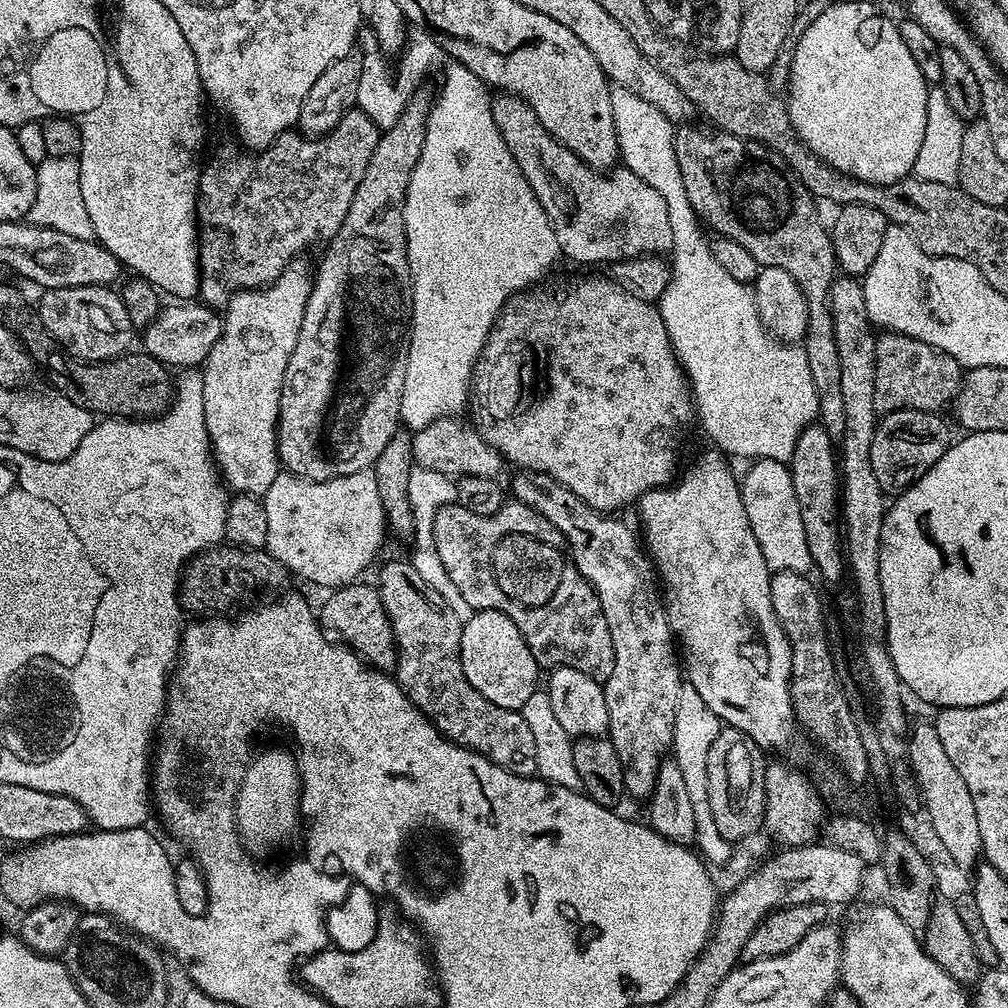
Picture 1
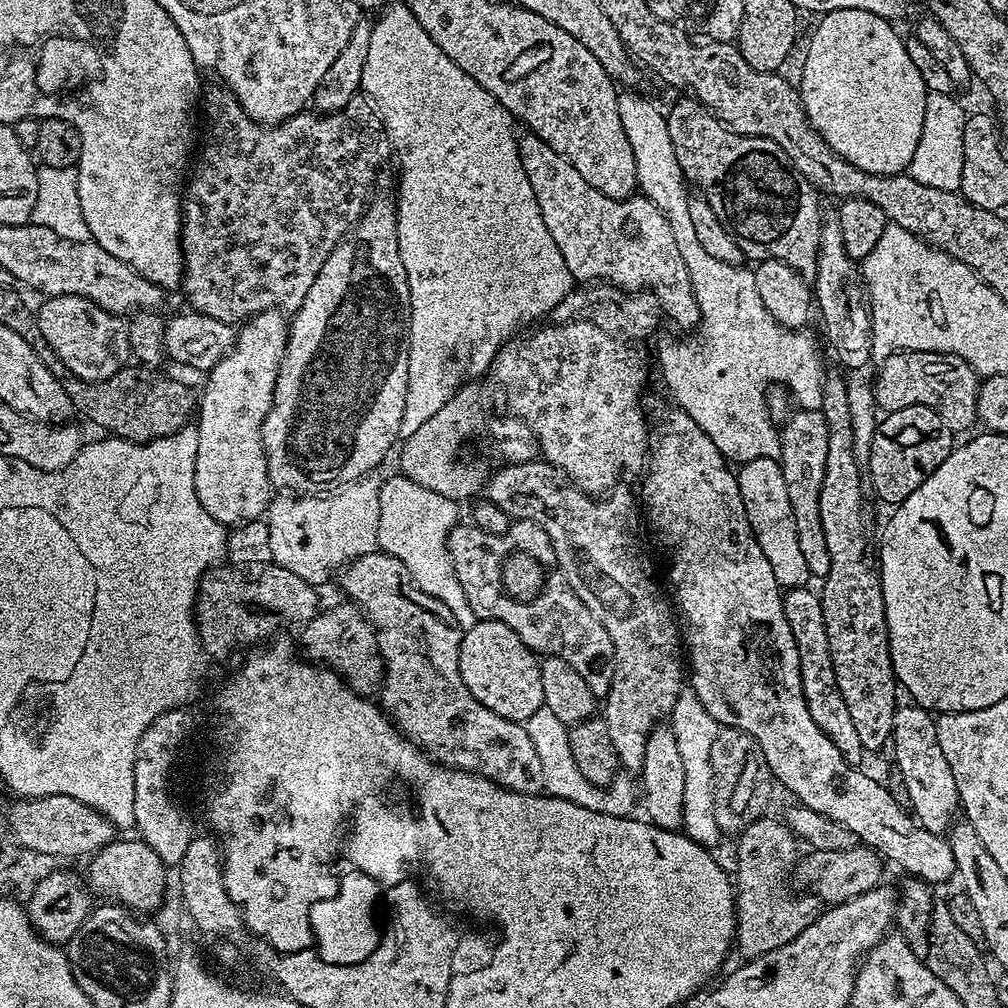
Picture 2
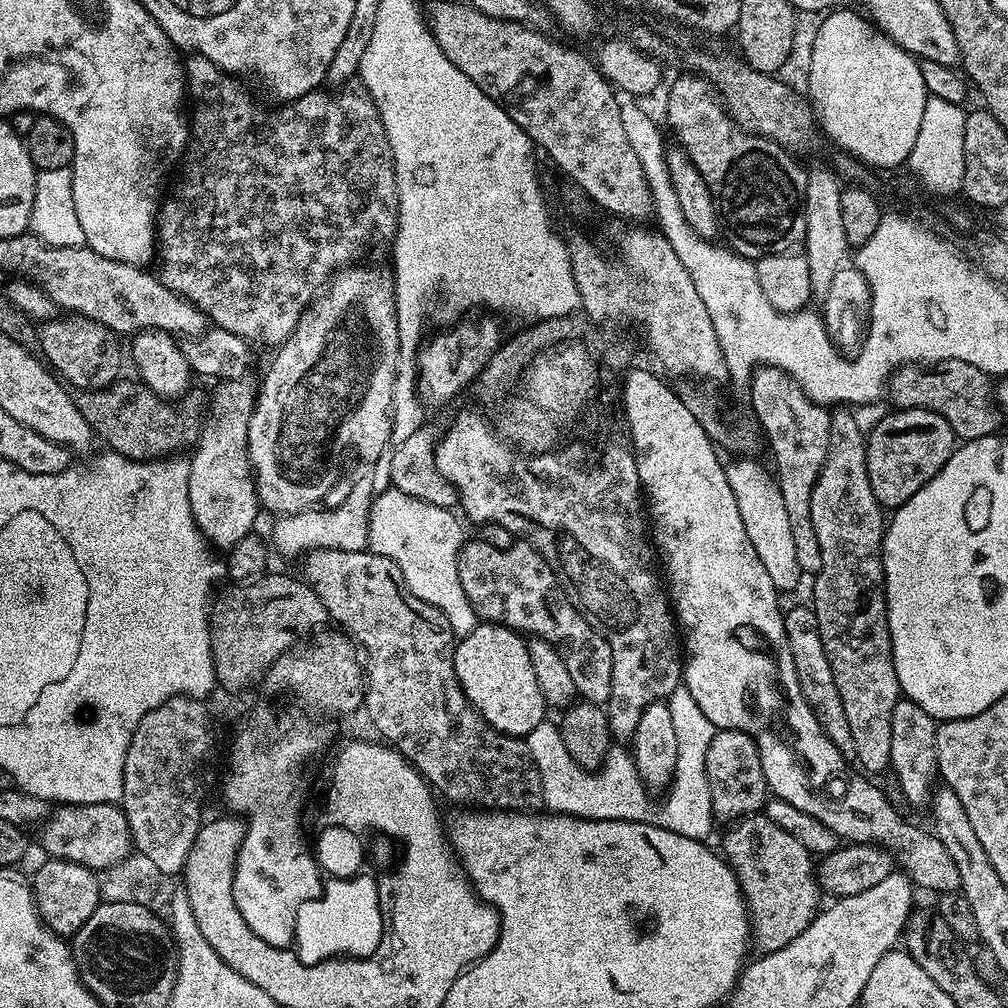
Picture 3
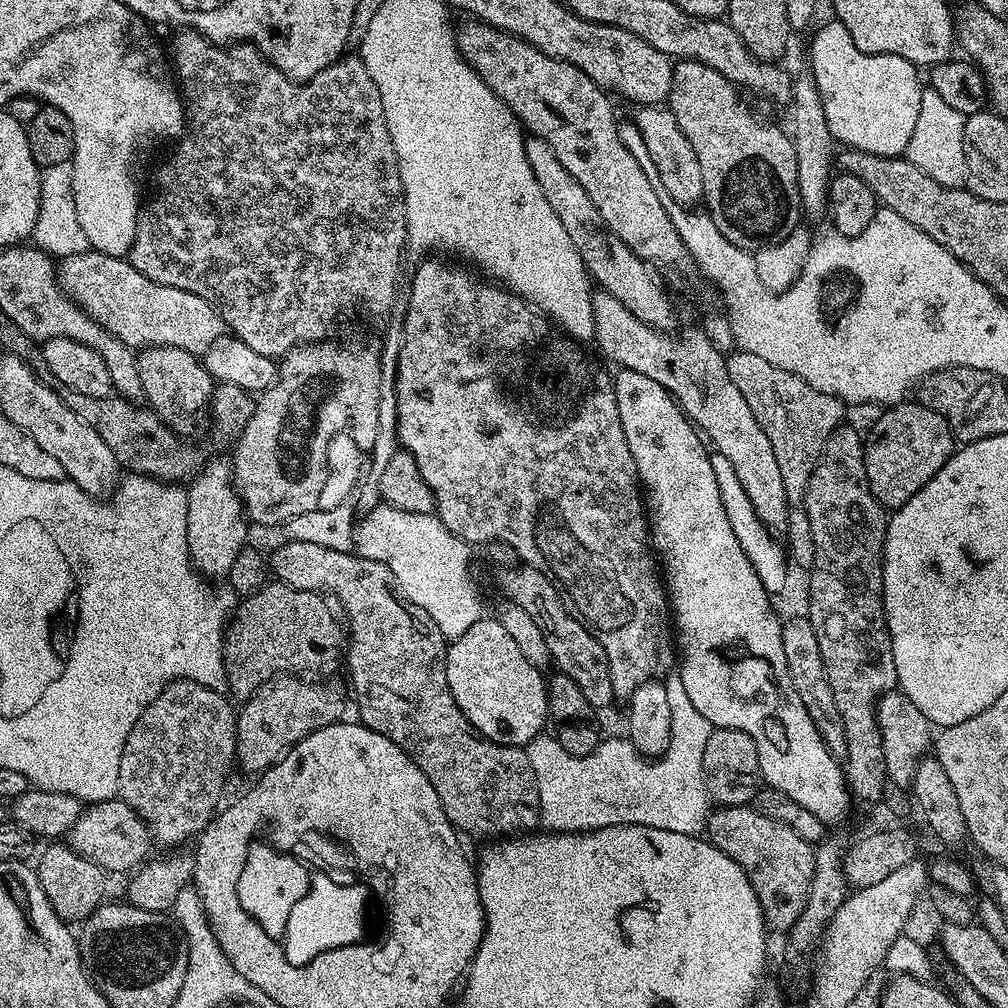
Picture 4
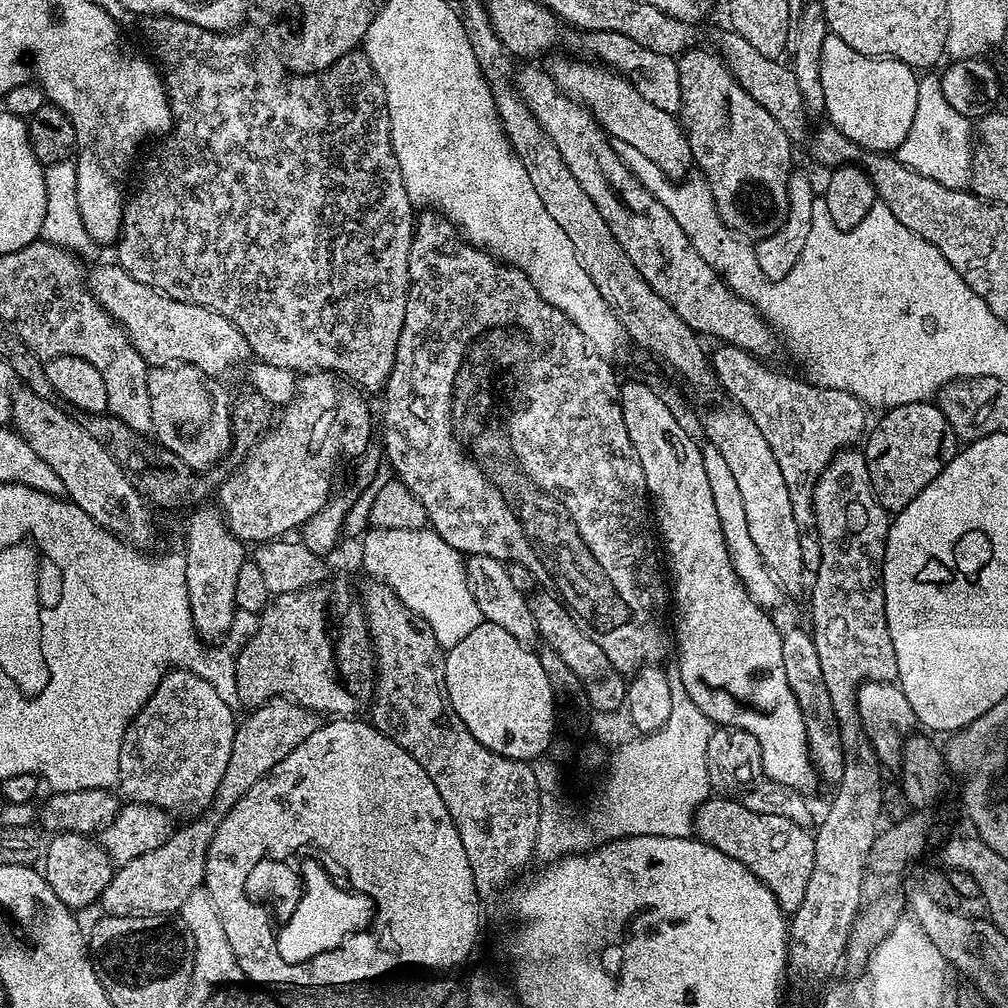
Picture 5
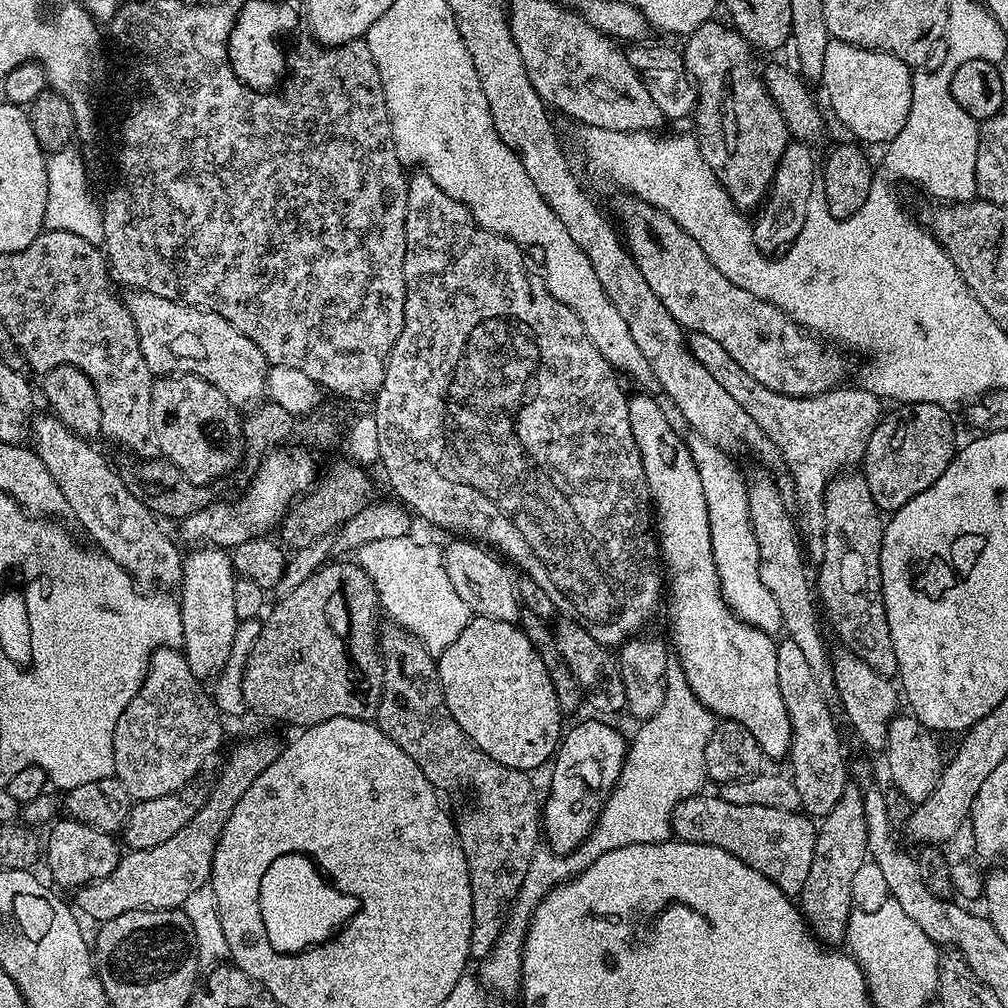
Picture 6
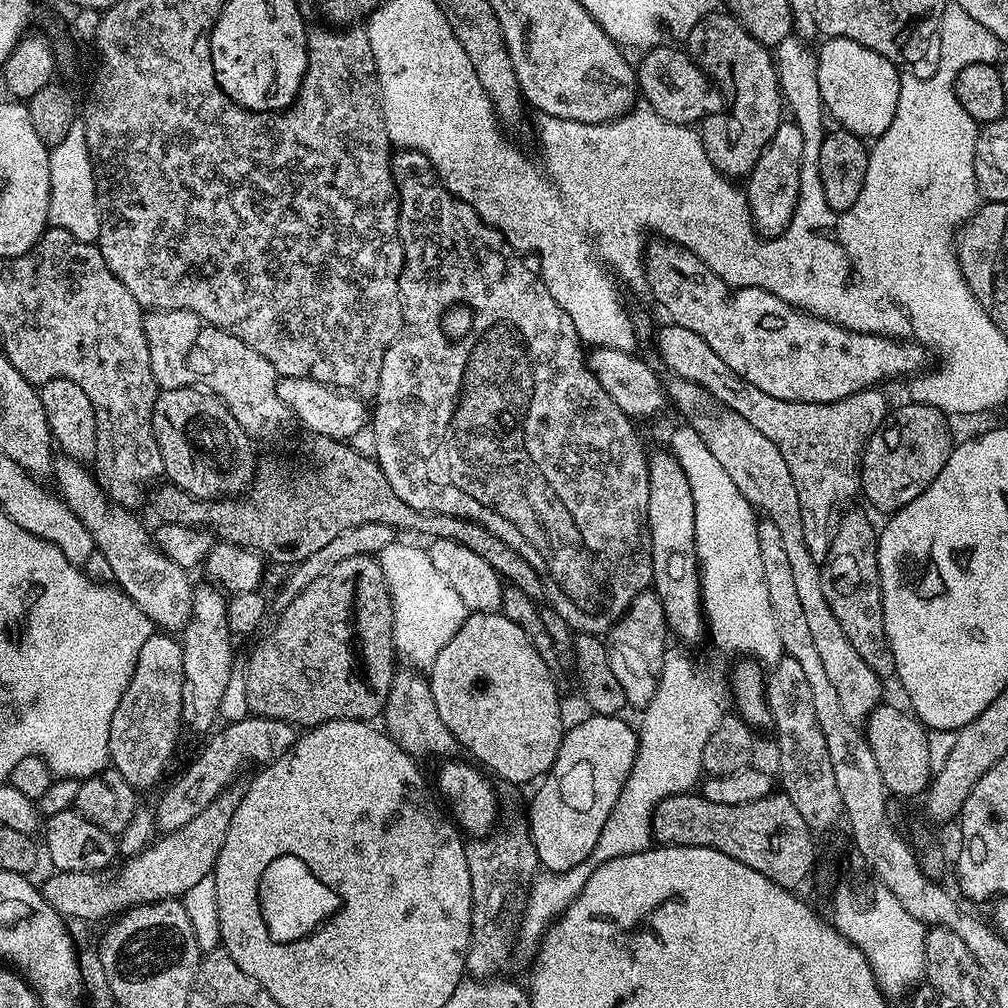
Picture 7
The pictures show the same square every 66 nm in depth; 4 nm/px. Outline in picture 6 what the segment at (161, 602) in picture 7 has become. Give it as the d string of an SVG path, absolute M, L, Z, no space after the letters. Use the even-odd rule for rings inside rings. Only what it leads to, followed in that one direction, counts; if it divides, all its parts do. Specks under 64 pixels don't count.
M51 414L31 417L30 440L38 458L46 462L50 478L58 482L69 513L76 515L77 522L88 531L93 540L89 541L126 569L141 589L175 589L184 573L182 552L176 549L174 540L160 532L161 521L128 489L128 480L108 465L107 458L92 445L95 443L74 434Z

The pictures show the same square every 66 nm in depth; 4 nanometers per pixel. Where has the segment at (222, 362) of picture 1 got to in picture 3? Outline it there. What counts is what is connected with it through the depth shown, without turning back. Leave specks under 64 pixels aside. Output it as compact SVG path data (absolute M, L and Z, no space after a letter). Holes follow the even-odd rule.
M247 379L225 380L210 396L212 424L199 429L196 453L188 466L188 493L194 522L213 549L233 548L242 538L253 535L256 515L262 512L256 493L256 477L248 460L248 427L256 409L257 393Z

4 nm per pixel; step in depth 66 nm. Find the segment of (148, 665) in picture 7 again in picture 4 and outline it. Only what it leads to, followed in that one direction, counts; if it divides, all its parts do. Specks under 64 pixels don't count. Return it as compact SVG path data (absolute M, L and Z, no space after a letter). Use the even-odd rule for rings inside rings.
M176 680L165 686L162 694L146 706L138 722L134 722L126 738L126 746L122 746L118 796L144 819L151 839L155 843L157 840L164 850L175 849L172 848L175 844L184 844L188 839L191 841L199 837L217 815L221 807L220 795L224 792L228 771L234 768L236 758L236 713L233 701L224 692L215 692L193 680Z

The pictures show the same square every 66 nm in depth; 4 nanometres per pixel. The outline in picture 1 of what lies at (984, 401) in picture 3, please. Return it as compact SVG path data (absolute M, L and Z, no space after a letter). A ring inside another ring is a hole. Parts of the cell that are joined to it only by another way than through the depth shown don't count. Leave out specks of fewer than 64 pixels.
M889 331L876 341L876 407L881 413L897 408L939 413L955 401L961 379L960 363L926 342Z

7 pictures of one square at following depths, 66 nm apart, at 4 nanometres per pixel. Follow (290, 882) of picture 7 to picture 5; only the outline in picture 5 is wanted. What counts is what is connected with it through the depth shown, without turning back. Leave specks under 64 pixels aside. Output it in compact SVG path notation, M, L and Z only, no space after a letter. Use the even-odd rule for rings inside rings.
M304 861L298 871L301 877L299 902L276 935L282 960L291 964L308 961L326 950L336 948L353 933L364 931L375 911L375 904L368 895L353 888L340 888L316 861Z

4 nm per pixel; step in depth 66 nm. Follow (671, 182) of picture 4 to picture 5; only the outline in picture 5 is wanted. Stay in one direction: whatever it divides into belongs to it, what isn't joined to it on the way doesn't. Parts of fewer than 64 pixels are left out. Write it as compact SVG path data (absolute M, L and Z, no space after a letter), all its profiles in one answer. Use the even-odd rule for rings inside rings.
M563 55L554 57L552 65L547 65L548 75L561 92L572 100L579 100L591 110L613 141L621 140L621 145L638 150L650 158L673 182L683 181L691 173L688 171L693 171L694 161L688 136L673 113L658 110L654 102L646 102L646 98L642 98L642 94L638 94L634 85L619 72L584 58Z

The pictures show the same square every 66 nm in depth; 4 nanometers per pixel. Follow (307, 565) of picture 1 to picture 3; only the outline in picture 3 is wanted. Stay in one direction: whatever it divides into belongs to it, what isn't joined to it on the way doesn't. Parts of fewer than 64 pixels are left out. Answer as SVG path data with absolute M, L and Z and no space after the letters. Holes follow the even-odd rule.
M364 474L352 484L348 497L337 508L321 510L305 510L293 512L279 517L280 520L272 528L271 543L284 556L300 556L311 554L318 548L341 548L347 552L362 552L368 547L368 519L372 513L372 477Z

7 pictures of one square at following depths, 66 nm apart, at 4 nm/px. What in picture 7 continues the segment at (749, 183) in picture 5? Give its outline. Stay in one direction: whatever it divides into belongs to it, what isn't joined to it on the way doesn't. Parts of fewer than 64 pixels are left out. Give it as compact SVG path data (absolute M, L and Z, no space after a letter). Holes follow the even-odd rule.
M727 10L709 12L707 16L702 17L698 26L690 30L686 41L686 51L692 57L692 61L703 70L704 75L711 78L726 97L726 107L712 116L704 117L702 127L699 129L702 142L706 146L706 154L723 176L747 177L749 173L752 173L758 158L766 151L769 142L774 138L774 132L778 130L782 122L780 111L785 111L786 108L785 101L782 99L777 61L773 53L763 44L758 43Z

